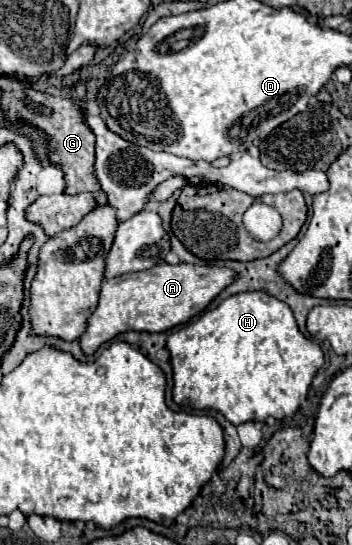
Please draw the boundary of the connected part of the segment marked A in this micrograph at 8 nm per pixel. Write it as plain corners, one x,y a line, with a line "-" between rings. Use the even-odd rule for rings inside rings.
165,262
153,266
151,270
145,272
129,272
117,278
109,278
101,282
101,294
99,294
99,304
95,308
95,312
89,316
87,320
87,328
83,332
83,336
79,338
81,350
83,354
91,356
101,344
109,342
111,338
115,338
117,334
135,330
135,332
167,332
173,326
179,326
187,320
191,320
193,316
197,316
199,312
203,312
207,308
207,304
225,288
233,282
235,272
227,270
227,268
217,268
217,266
201,266
201,264
175,264
169,266

